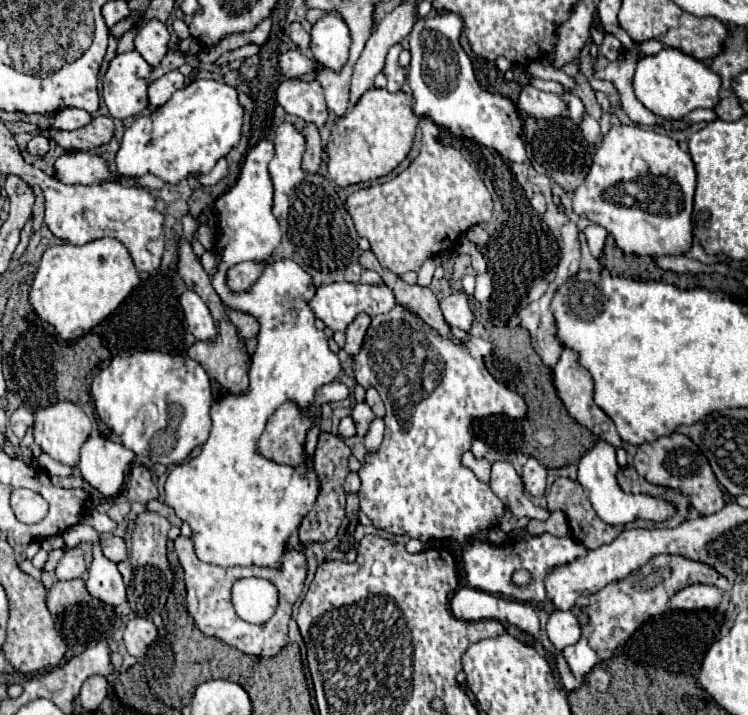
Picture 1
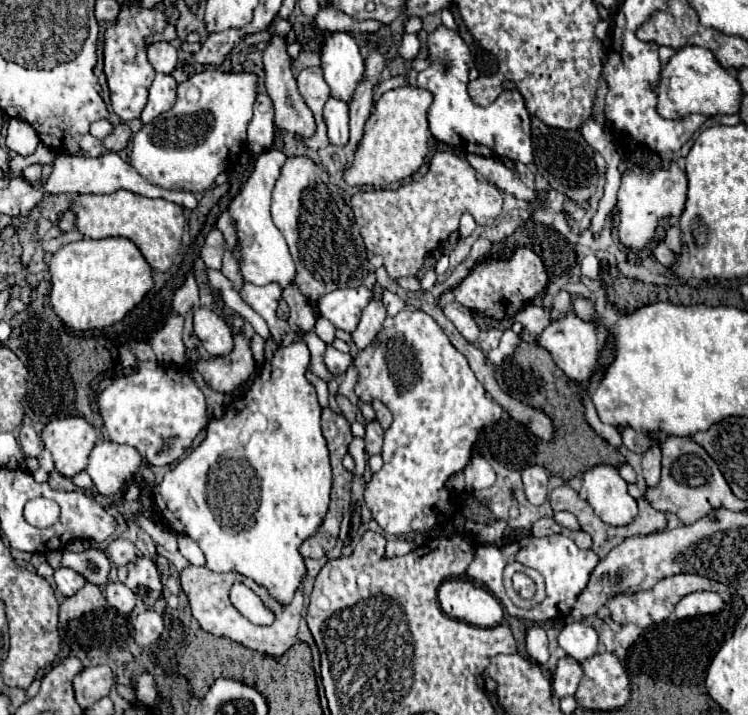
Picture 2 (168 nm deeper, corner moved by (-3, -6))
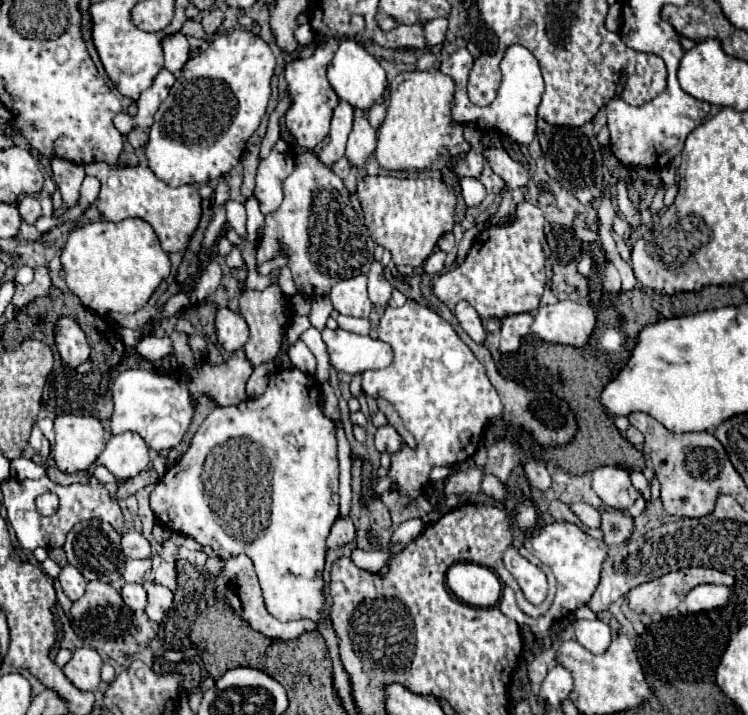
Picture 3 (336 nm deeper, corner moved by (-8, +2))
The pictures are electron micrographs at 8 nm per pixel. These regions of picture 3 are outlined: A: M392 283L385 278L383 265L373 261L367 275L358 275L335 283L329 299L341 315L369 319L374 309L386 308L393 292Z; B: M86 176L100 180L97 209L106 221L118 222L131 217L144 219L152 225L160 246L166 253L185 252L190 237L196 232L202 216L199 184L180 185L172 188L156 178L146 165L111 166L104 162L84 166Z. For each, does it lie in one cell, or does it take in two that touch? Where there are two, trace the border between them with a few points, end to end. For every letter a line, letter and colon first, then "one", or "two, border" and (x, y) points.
A: two, border (367, 275), (366, 292), (374, 307)
B: one

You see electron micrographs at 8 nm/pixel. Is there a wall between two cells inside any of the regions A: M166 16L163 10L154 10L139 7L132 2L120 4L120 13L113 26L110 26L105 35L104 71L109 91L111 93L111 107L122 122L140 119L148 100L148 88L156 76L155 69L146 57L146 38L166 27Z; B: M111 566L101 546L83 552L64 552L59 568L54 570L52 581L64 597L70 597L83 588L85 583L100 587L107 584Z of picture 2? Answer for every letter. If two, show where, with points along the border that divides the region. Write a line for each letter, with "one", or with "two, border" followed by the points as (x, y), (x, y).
A: one
B: two, border (60, 566), (68, 566), (76, 570), (88, 582)

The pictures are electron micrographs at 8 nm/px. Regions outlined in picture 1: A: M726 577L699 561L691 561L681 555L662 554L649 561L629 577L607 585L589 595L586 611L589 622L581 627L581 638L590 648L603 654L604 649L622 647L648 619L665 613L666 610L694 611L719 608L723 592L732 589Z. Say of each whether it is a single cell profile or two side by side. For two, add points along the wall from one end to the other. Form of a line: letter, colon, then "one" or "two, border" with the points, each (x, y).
A: two, border (723, 591), (713, 584), (689, 584), (676, 592), (668, 600), (670, 608)

